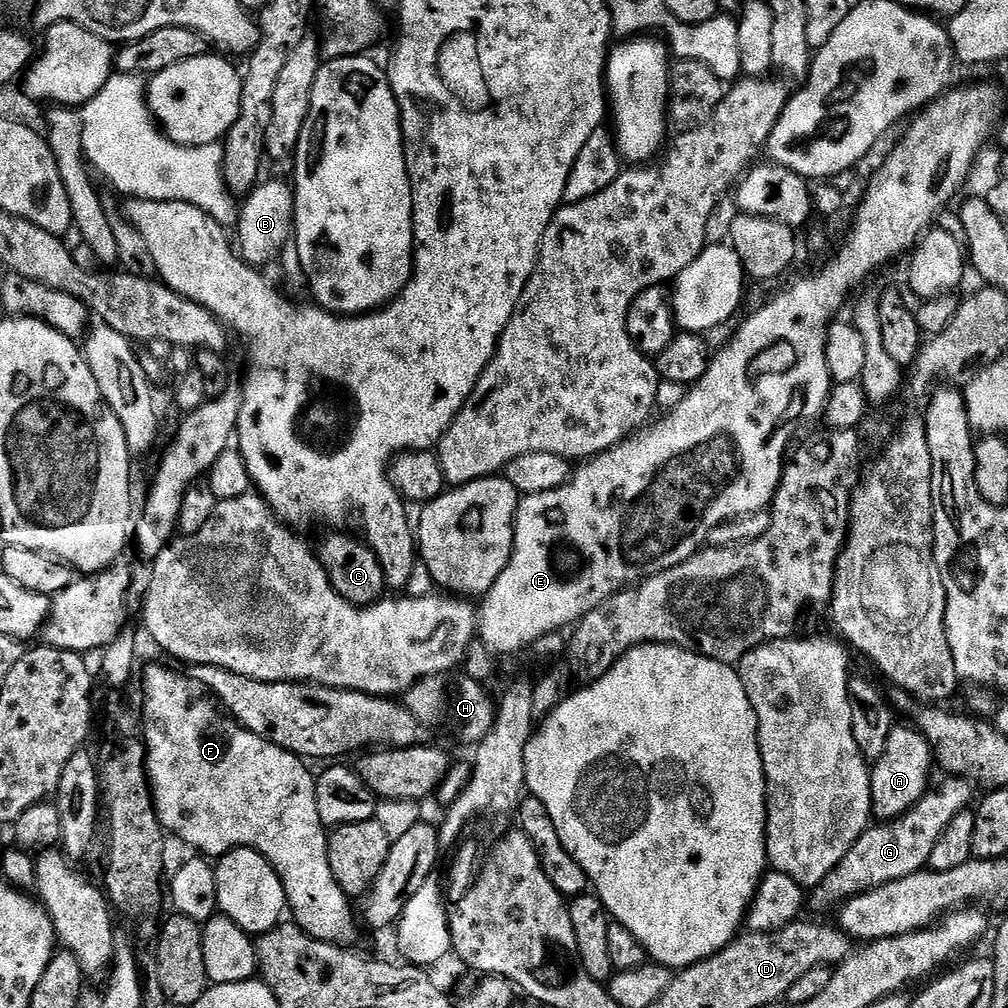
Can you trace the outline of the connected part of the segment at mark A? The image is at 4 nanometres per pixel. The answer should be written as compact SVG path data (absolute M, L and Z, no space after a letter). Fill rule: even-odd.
M900 722L890 730L890 739L886 741L886 754L878 758L870 768L872 774L872 815L877 821L897 820L930 791L928 779L934 769L934 757L930 742L916 727Z

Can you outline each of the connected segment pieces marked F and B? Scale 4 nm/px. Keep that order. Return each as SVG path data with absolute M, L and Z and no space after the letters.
M148 668L144 672L144 744L148 747L148 782L152 785L152 801L156 807L156 813L165 833L177 836L184 844L197 848L197 853L208 858L219 858L236 848L253 848L254 851L263 854L274 866L278 878L288 895L288 908L291 919L306 934L310 934L316 940L325 940L328 944L339 944L341 946L351 945L356 936L356 920L352 917L353 901L338 886L334 878L334 870L330 870L330 858L328 857L329 833L324 827L322 818L318 818L318 798L316 797L316 776L307 768L301 757L288 752L282 746L278 746L273 740L262 738L250 730L241 726L233 716L223 711L215 699L207 695L200 696L201 689L195 680L187 675L179 676L176 672L167 672L164 668Z
M267 180L257 184L248 193L240 208L238 221L238 255L241 260L258 269L263 269L264 264L270 263L271 260L281 259L284 249L289 247L293 239L296 223L296 193L293 185L284 180Z

